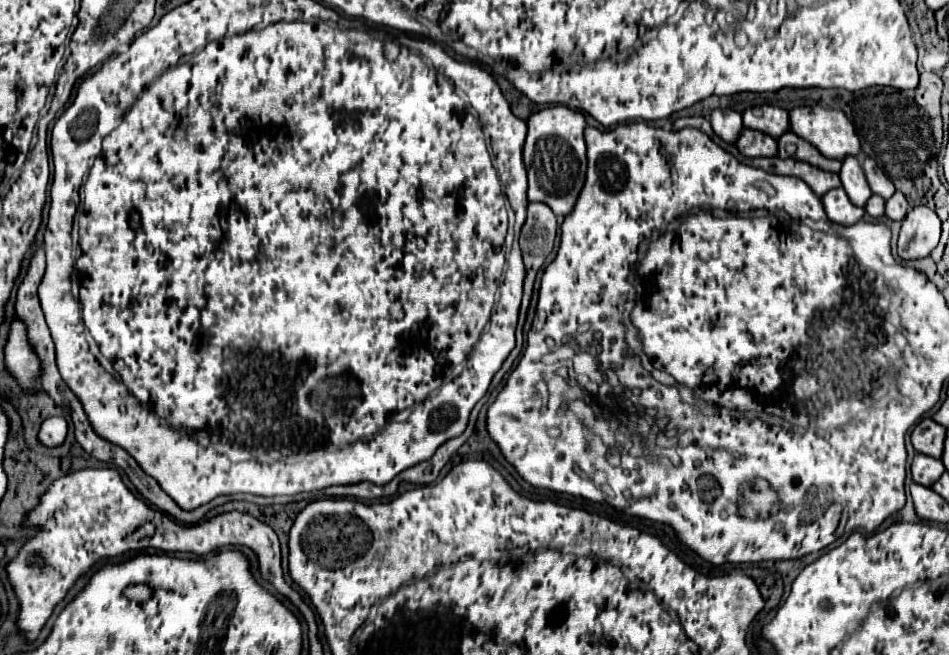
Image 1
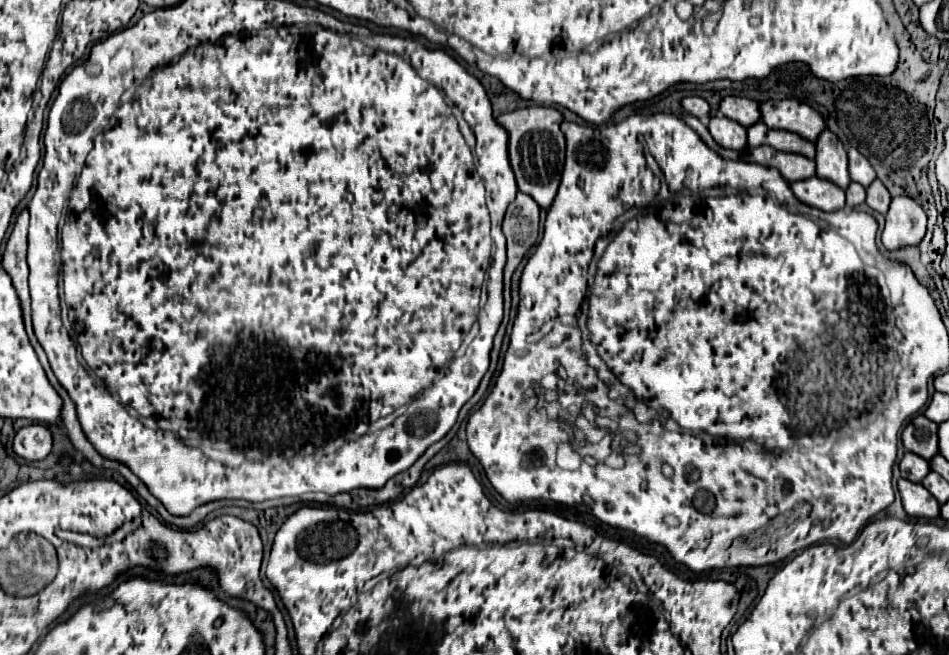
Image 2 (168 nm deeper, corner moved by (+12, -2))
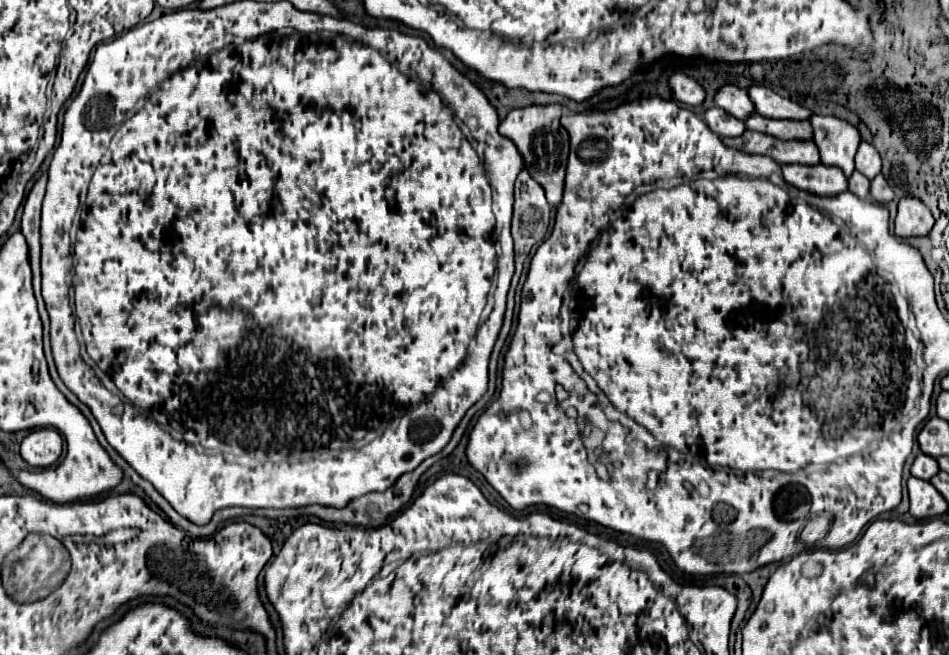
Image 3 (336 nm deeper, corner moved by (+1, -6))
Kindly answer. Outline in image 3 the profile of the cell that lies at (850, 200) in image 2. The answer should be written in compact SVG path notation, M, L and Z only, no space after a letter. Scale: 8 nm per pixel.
M857 170L849 178L849 192L853 192L855 196L861 196L861 198L869 196L869 180L861 172L857 172Z

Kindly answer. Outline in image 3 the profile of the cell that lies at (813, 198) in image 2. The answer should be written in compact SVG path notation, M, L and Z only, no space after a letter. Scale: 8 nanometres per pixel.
M783 164L783 178L785 182L817 196L833 196L847 190L847 178L841 168L825 164Z

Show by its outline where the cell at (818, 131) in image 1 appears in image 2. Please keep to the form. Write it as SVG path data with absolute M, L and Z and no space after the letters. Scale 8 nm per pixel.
M798 100L762 104L762 122L764 120L768 128L794 132L812 144L816 144L818 136L826 130L824 118L814 108Z

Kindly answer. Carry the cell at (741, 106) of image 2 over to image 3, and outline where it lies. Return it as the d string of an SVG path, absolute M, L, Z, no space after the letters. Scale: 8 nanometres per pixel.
M725 84L721 86L717 92L715 92L715 104L719 108L723 108L727 114L739 118L739 120L745 120L747 116L751 116L755 112L749 96L745 90L733 86L733 84Z

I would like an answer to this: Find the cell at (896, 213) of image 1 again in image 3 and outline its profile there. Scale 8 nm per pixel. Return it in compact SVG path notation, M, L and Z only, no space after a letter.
M877 174L877 176L871 180L869 194L871 194L871 198L873 198L875 202L879 202L879 204L887 204L889 200L895 198L895 194L893 194L891 186L887 184L887 180L883 178L883 174Z

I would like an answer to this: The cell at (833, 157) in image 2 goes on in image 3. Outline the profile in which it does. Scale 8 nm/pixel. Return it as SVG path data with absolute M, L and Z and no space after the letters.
M813 114L809 122L813 126L813 142L819 148L821 162L825 166L841 168L843 174L849 178L855 170L853 158L861 142L859 130L853 124L835 116Z

